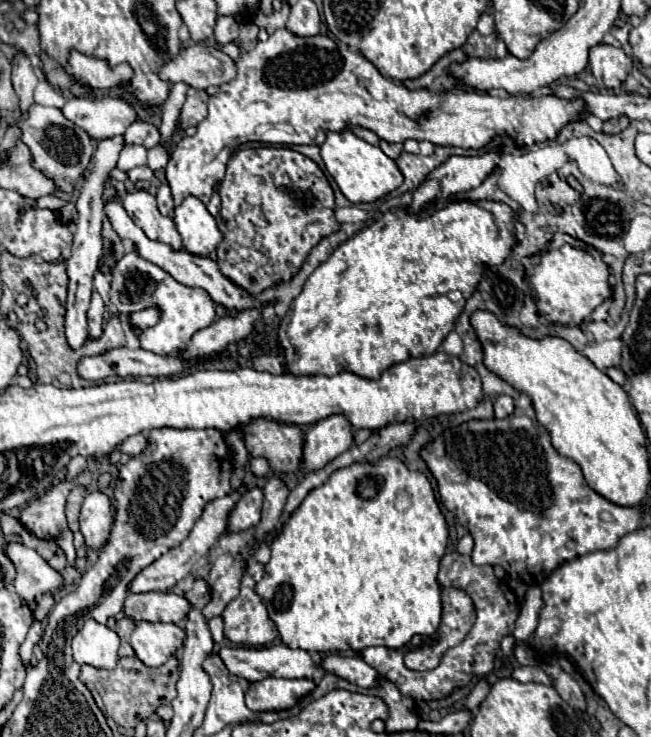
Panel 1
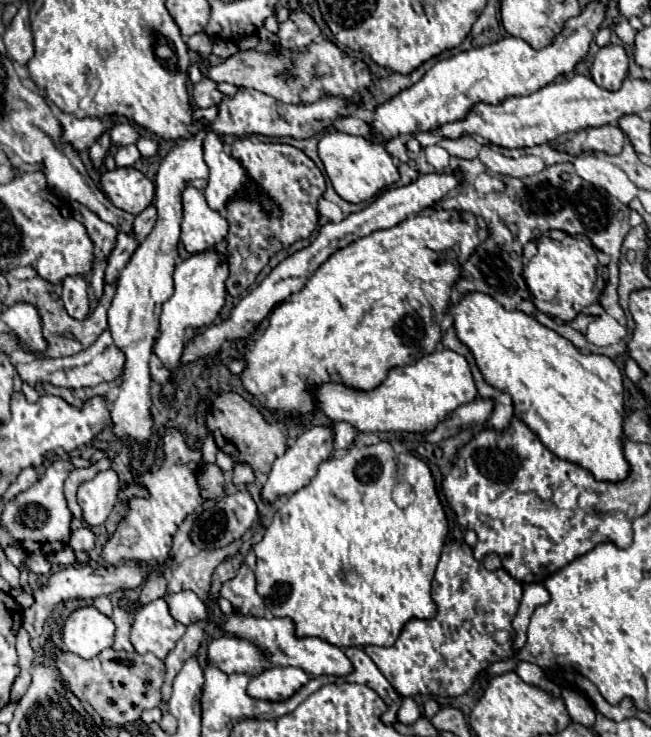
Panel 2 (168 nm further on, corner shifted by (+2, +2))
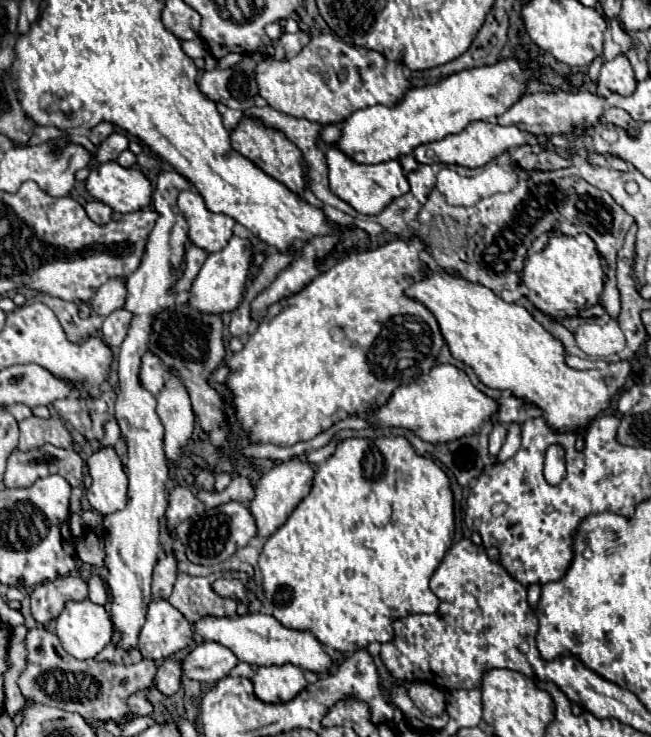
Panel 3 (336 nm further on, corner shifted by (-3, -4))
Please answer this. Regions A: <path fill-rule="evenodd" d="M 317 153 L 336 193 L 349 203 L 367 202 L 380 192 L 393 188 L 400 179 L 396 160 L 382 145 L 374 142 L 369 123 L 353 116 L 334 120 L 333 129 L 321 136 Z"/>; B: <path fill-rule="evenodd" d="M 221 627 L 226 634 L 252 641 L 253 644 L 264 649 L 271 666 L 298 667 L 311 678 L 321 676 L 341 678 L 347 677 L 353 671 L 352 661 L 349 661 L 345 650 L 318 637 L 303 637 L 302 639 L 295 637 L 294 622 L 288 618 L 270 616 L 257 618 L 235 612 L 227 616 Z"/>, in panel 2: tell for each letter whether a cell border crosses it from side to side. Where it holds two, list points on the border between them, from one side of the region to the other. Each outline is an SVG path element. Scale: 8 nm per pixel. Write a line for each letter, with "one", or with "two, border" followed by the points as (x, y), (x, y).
A: two, border (333, 129), (353, 134), (373, 139)
B: one

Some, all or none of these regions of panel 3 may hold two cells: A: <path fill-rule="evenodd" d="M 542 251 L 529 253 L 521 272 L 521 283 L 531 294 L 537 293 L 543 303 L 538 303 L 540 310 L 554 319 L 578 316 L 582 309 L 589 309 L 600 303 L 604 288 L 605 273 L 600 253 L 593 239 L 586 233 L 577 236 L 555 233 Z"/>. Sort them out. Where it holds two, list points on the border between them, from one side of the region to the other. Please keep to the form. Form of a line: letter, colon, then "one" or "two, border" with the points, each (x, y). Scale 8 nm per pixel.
A: one

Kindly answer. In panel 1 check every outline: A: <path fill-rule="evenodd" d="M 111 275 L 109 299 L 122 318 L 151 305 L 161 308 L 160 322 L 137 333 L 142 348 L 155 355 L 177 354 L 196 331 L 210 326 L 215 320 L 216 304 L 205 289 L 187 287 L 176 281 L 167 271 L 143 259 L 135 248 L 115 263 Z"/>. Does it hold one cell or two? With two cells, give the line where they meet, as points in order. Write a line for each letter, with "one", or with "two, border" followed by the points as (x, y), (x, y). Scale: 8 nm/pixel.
A: one

